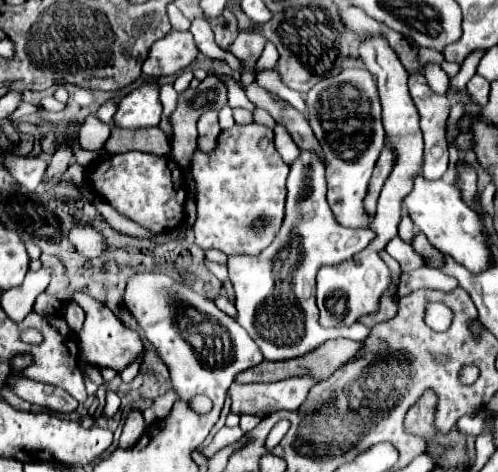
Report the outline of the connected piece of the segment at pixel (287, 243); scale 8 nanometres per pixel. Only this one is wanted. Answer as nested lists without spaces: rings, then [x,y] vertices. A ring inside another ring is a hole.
[[[301,152],[301,156],[291,164],[287,178],[287,206],[285,220],[275,238],[275,242],[263,250],[263,256],[231,256],[227,262],[229,278],[235,288],[235,308],[239,312],[237,322],[255,340],[265,360],[289,360],[299,358],[315,346],[321,346],[333,338],[351,338],[363,342],[371,330],[357,322],[355,326],[343,328],[321,328],[315,306],[315,274],[323,266],[335,266],[351,256],[355,256],[371,240],[371,232],[365,228],[343,228],[335,222],[331,208],[327,206],[327,182],[325,166],[319,156],[311,152]],[[275,262],[289,262],[289,276],[275,268]]]

